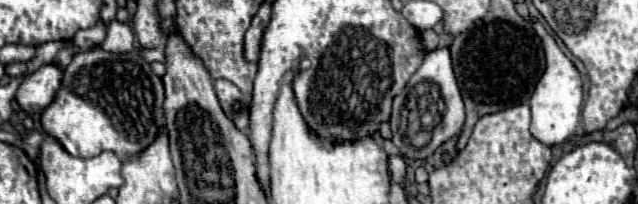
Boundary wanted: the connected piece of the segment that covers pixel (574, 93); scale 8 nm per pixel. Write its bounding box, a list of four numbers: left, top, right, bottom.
[530,16,584,147]

